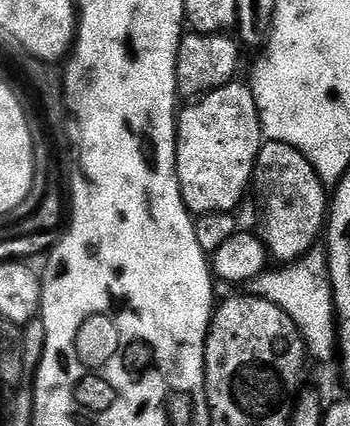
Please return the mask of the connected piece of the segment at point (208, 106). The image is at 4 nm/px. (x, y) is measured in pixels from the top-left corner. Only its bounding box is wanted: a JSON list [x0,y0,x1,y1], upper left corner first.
[177,83,263,215]

